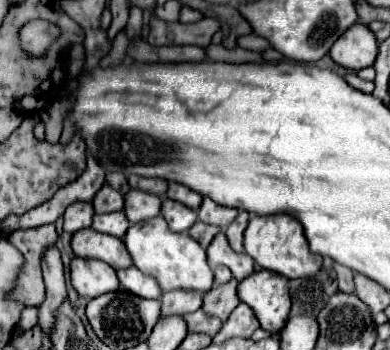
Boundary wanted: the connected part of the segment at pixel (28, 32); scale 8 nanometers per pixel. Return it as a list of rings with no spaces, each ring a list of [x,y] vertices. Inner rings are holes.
[[[31,20],[31,22],[27,22],[27,26],[21,26],[19,44],[27,56],[43,58],[47,54],[49,46],[59,36],[61,36],[61,30],[57,24],[51,24],[47,20]]]

